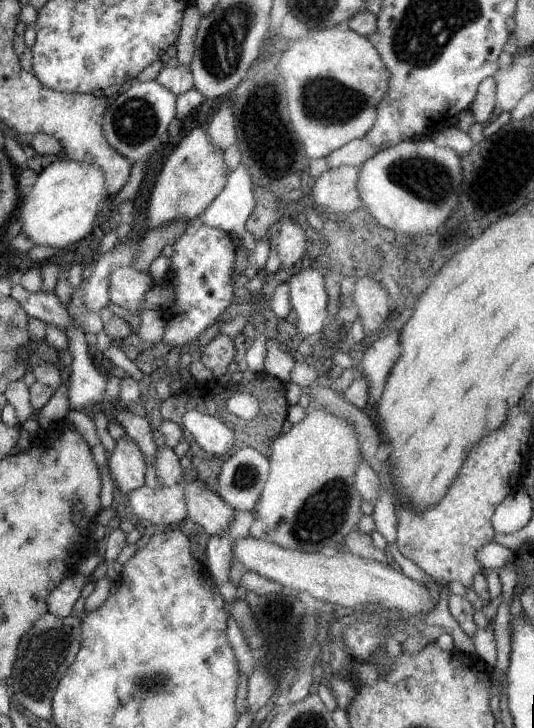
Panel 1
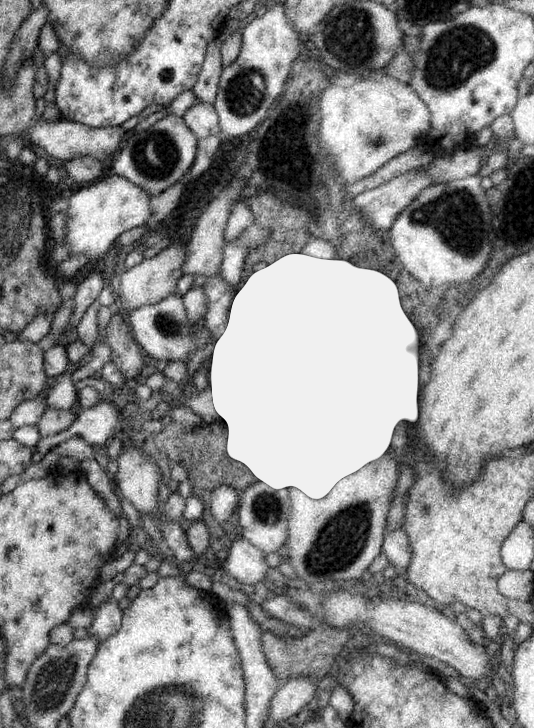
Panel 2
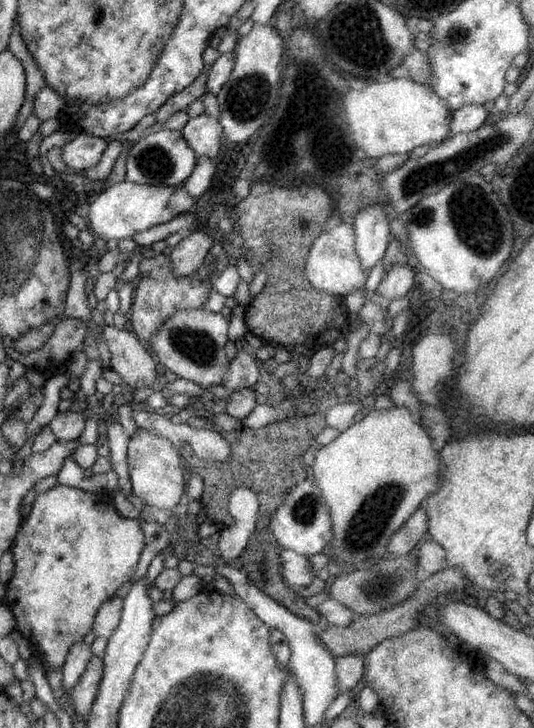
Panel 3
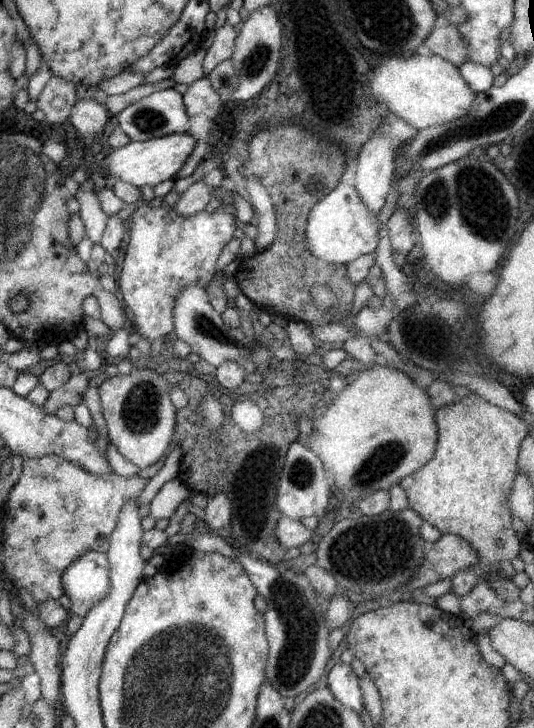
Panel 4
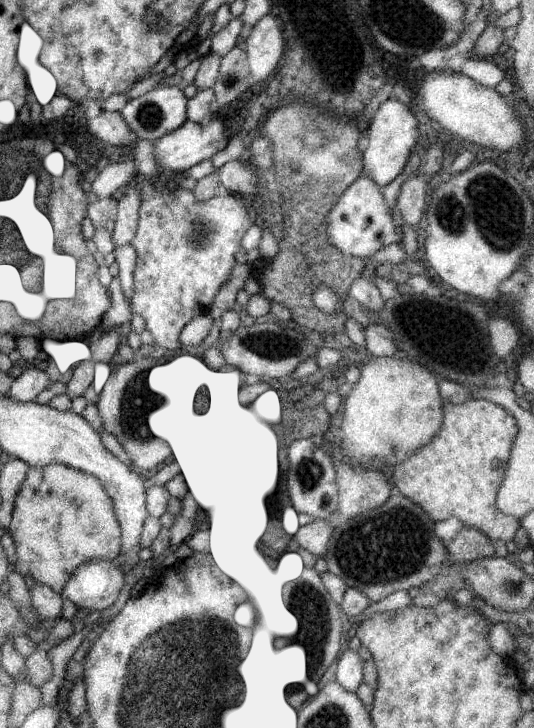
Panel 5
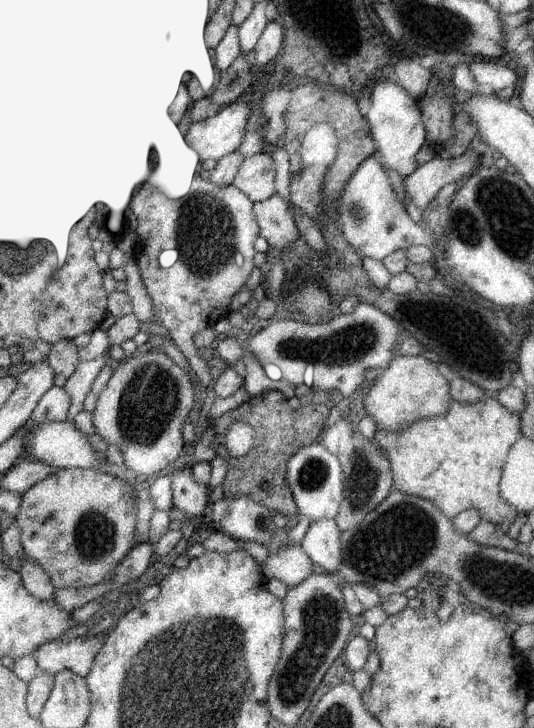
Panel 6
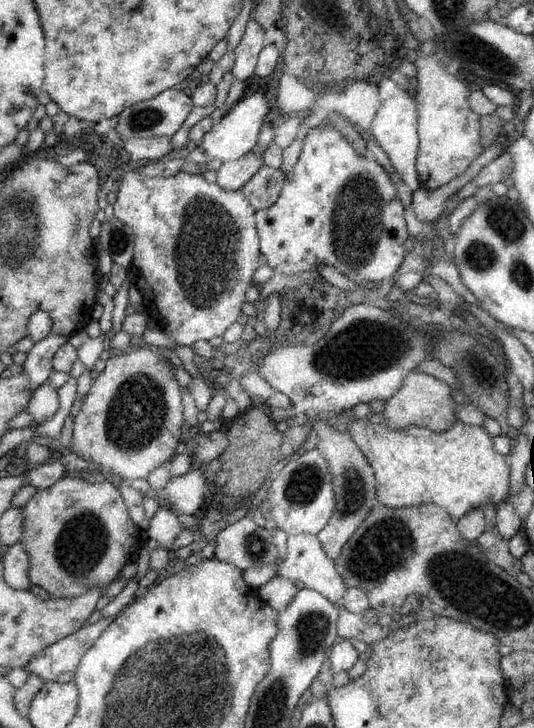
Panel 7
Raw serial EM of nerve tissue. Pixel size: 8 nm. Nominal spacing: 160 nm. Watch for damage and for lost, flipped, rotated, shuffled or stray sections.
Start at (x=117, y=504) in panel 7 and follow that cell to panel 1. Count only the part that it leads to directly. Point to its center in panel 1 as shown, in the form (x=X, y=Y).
(x=24, y=542)

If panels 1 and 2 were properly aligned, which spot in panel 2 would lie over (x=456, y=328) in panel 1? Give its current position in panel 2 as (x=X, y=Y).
(x=464, y=366)

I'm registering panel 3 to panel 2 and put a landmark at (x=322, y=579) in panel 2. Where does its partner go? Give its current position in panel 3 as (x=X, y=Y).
(x=342, y=576)

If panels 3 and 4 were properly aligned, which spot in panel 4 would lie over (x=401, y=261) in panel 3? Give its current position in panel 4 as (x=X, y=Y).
(x=391, y=231)

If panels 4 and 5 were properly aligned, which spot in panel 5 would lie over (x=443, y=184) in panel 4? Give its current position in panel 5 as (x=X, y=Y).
(x=443, y=184)

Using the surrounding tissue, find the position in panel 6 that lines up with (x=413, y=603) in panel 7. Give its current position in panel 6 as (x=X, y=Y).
(x=432, y=586)

